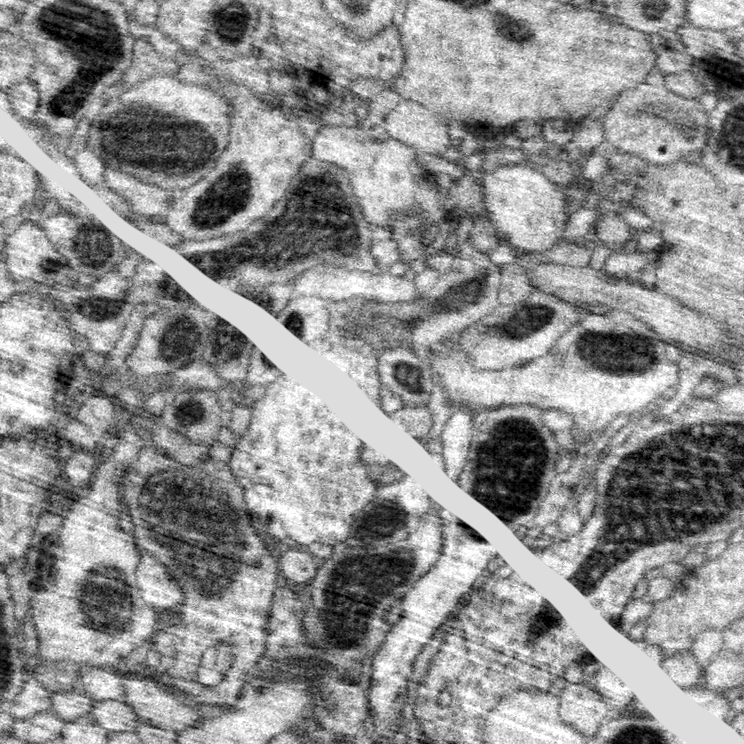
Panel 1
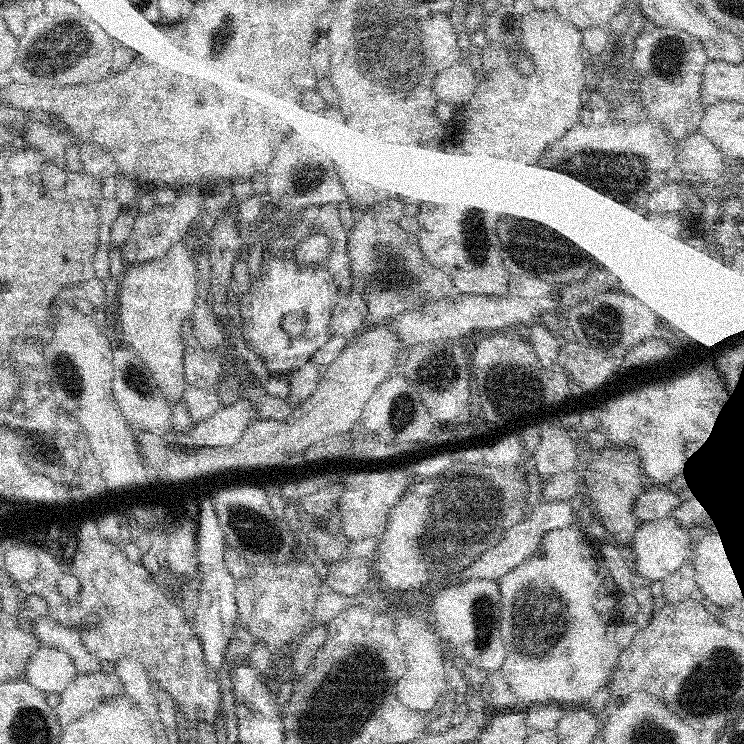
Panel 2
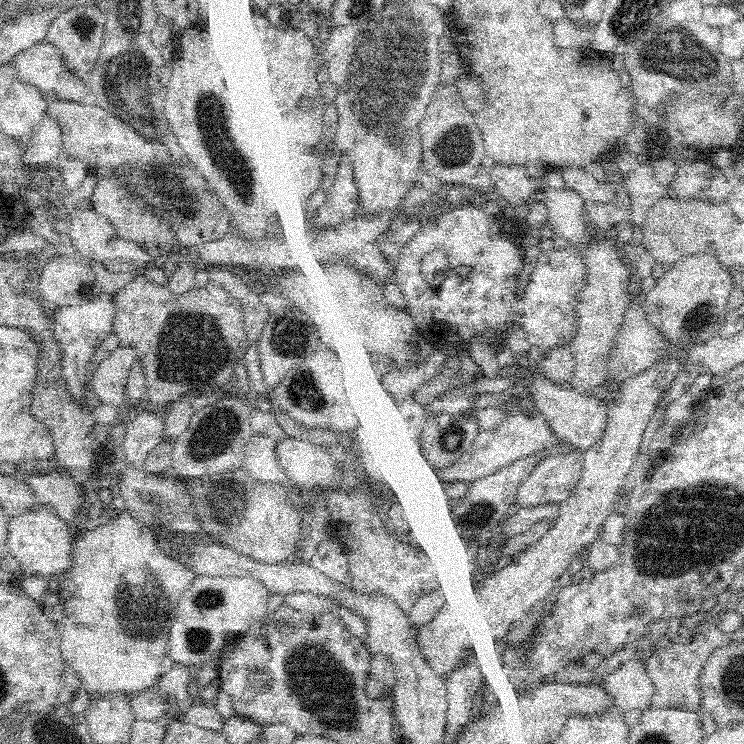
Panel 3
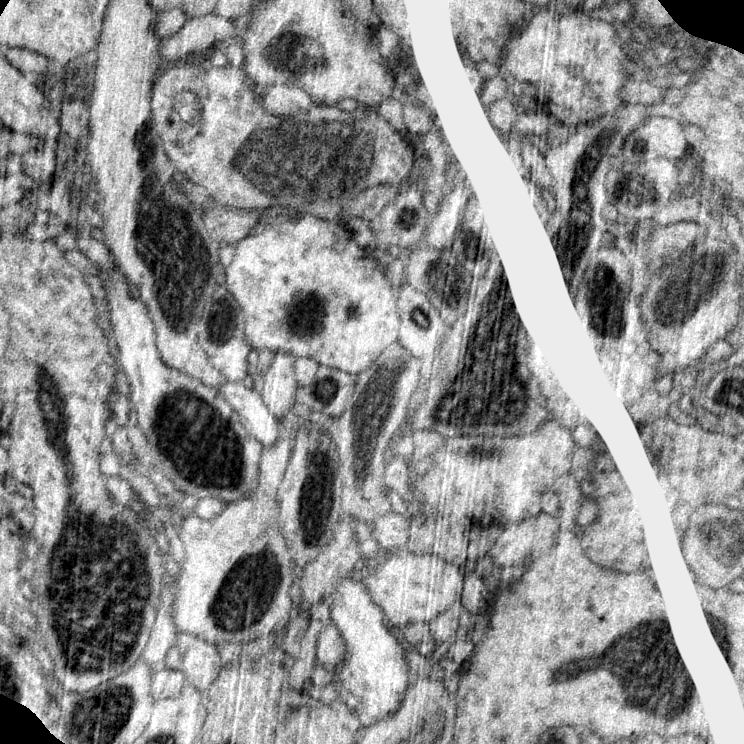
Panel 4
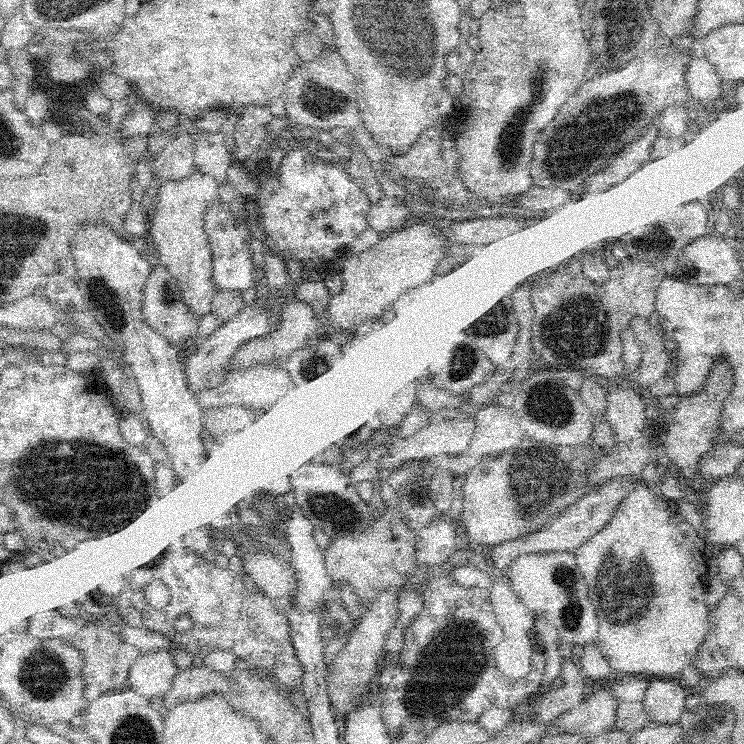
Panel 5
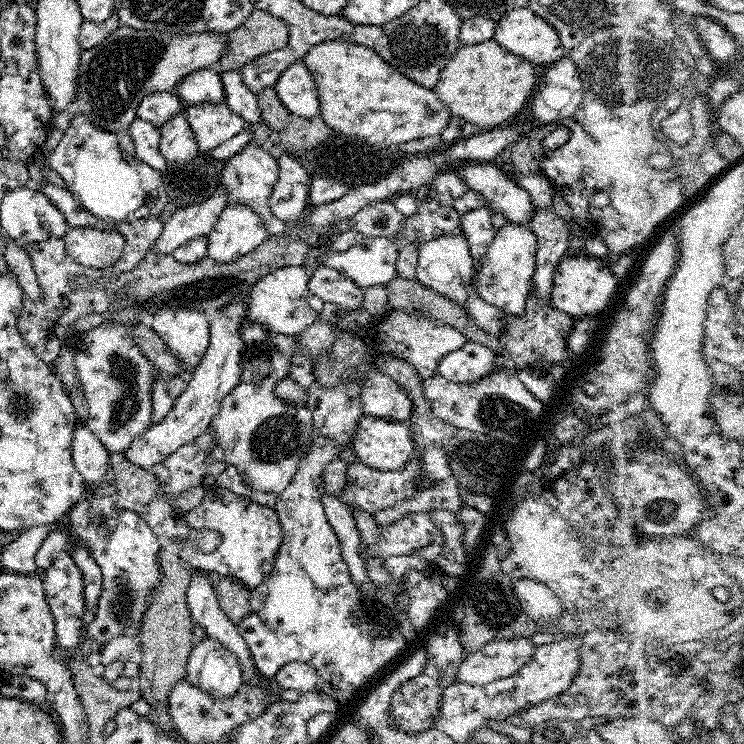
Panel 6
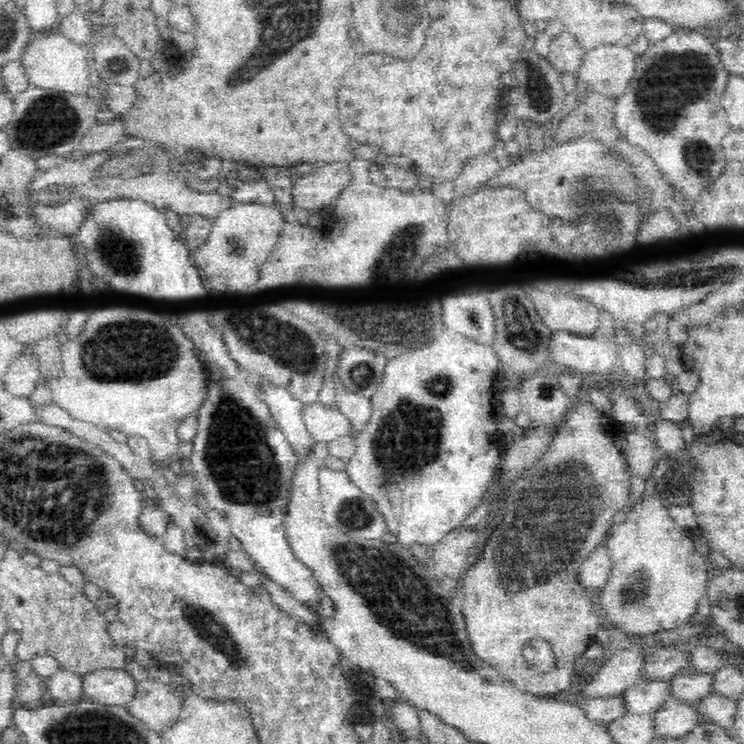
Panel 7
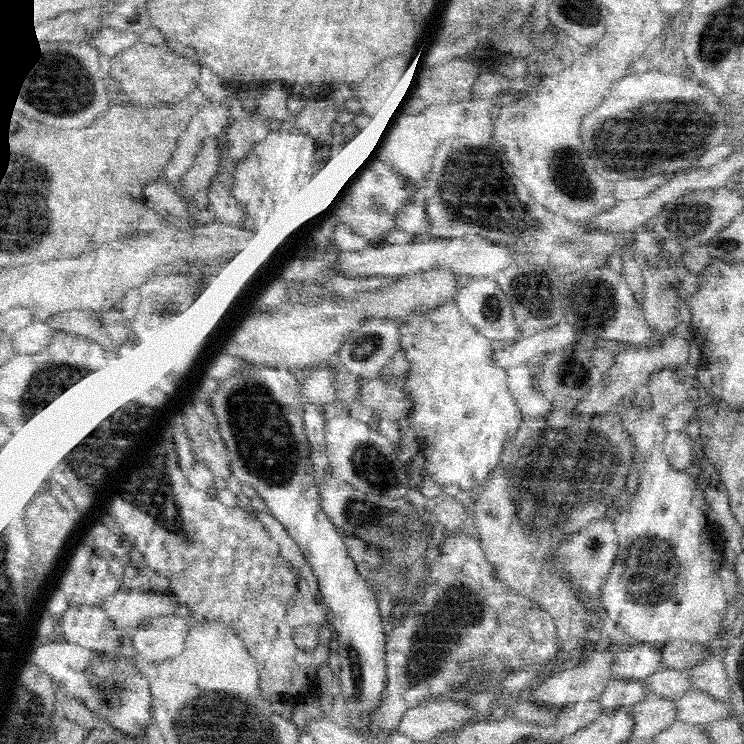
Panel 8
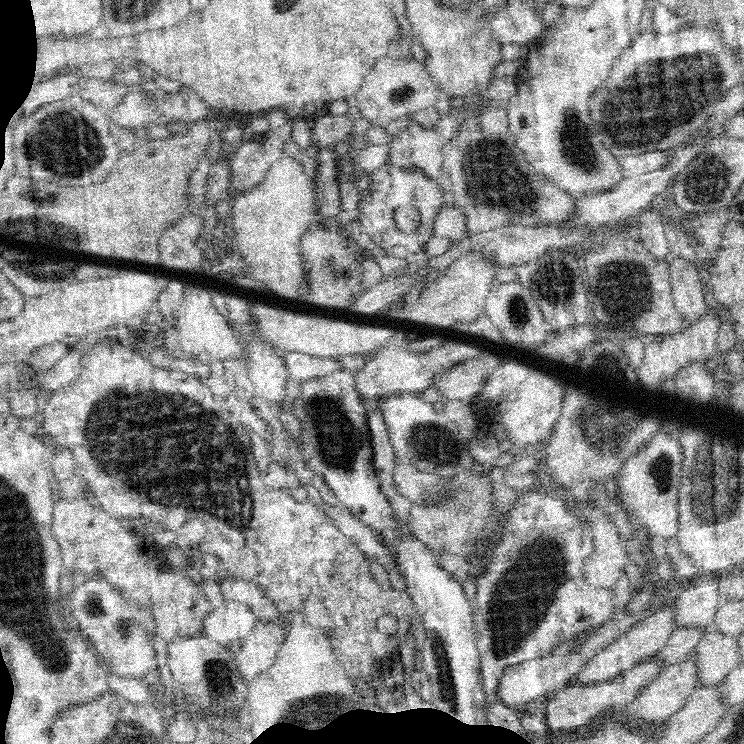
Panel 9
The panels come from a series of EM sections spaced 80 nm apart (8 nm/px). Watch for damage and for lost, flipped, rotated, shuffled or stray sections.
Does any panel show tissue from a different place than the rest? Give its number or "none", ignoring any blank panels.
6

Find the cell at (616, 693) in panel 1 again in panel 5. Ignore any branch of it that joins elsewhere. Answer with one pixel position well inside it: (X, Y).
(152, 674)

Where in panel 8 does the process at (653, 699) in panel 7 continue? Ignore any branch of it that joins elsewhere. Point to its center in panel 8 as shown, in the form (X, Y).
(618, 693)

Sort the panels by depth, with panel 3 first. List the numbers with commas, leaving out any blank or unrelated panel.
3, 5, 2, 9, 8, 1, 4, 7

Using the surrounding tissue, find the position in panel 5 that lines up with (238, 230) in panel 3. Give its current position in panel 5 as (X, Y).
(516, 179)

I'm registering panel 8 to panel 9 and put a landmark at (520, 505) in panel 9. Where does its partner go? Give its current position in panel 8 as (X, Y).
(444, 538)

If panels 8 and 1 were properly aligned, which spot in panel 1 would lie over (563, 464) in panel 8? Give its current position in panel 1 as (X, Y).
(193, 503)

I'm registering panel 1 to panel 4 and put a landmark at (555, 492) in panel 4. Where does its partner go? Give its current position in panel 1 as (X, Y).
(370, 129)

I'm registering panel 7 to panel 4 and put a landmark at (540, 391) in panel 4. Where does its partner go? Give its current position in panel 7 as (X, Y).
(467, 254)

